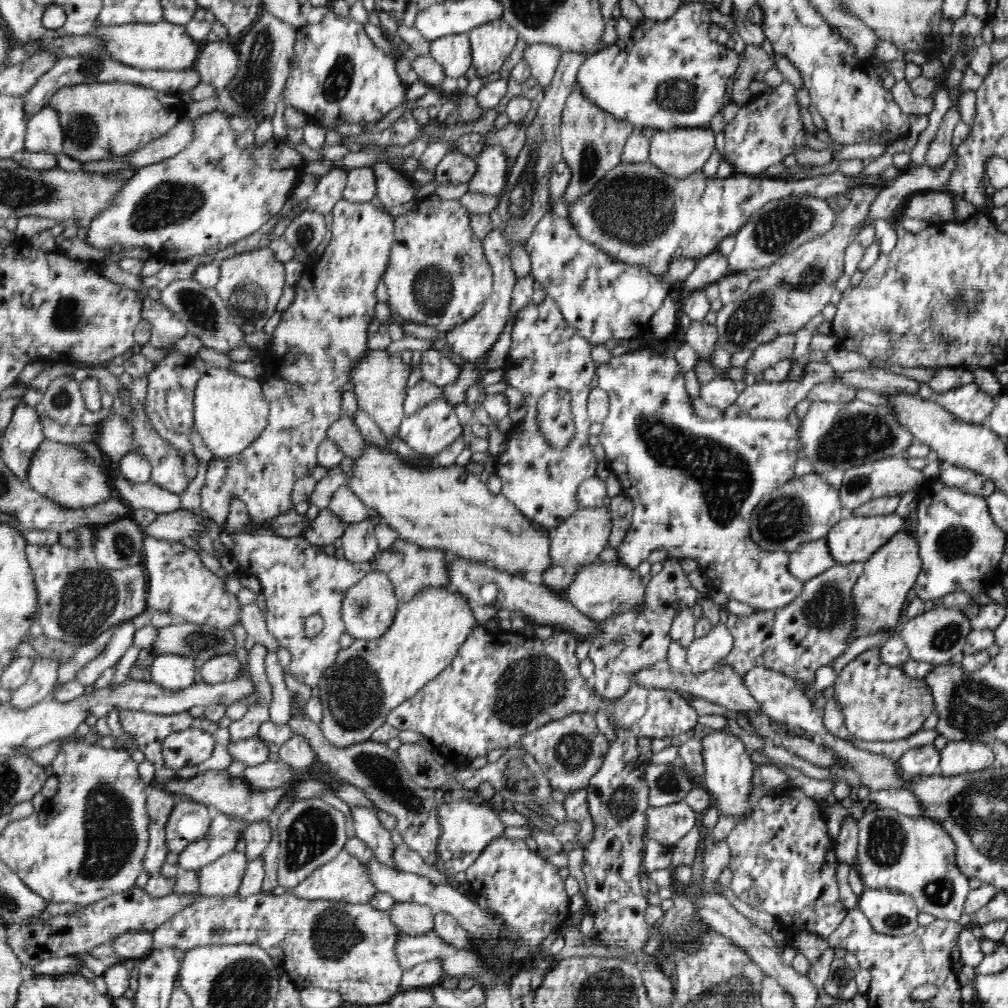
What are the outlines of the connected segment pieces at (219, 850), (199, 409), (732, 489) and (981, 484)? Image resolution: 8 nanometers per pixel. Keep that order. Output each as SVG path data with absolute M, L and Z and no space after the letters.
M220 813L211 819L210 827L204 838L190 843L180 852L178 867L181 870L200 870L214 862L226 852L235 850L238 840L244 837L249 822L238 817Z
M200 360L196 366L200 368L200 378L194 392L194 426L214 457L234 457L248 448L268 424L268 401L260 381L244 378L234 371L206 366Z
M651 350L635 351L622 356L614 356L610 362L596 366L598 374L598 387L609 393L609 413L603 420L602 430L599 433L599 442L605 450L604 460L607 462L610 471L616 474L621 484L621 494L630 497L633 508L633 520L626 536L620 542L618 548L618 561L626 567L636 570L637 567L647 560L654 550L665 550L672 558L690 557L696 559L699 571L706 574L711 589L722 591L728 595L729 600L737 600L749 605L755 610L775 610L791 604L798 596L802 595L804 583L798 581L789 572L790 552L767 552L756 545L750 536L750 522L753 510L760 504L760 501L770 492L782 486L785 482L795 477L794 464L797 458L796 446L798 446L798 427L788 422L788 419L759 419L746 414L740 414L734 418L718 417L717 420L707 421L698 417L692 410L691 397L684 385L684 372L680 369L675 358L666 357L663 354Z
M946 465L940 472L940 479L950 487L958 487L961 491L984 498L990 496L996 490L994 481L987 476L954 465Z

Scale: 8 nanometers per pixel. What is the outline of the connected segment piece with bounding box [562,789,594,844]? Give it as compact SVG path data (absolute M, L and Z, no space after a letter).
M578 789L566 793L562 806L566 811L567 818L580 823L580 840L587 843L594 839L594 822L589 813L589 804L587 799L587 789Z

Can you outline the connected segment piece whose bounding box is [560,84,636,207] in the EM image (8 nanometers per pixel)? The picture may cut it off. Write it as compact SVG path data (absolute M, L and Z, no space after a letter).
M575 84L561 115L562 157L572 169L570 184L562 196L562 200L568 207L576 198L582 198L582 194L590 192L590 189L593 189L593 186L609 170L620 164L626 142L634 130L636 128L631 124L617 121L610 112L595 106L582 93L579 85Z

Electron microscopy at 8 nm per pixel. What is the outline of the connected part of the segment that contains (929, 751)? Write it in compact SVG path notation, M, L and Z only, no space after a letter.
M932 743L907 750L900 757L899 764L906 776L940 774L940 749Z

